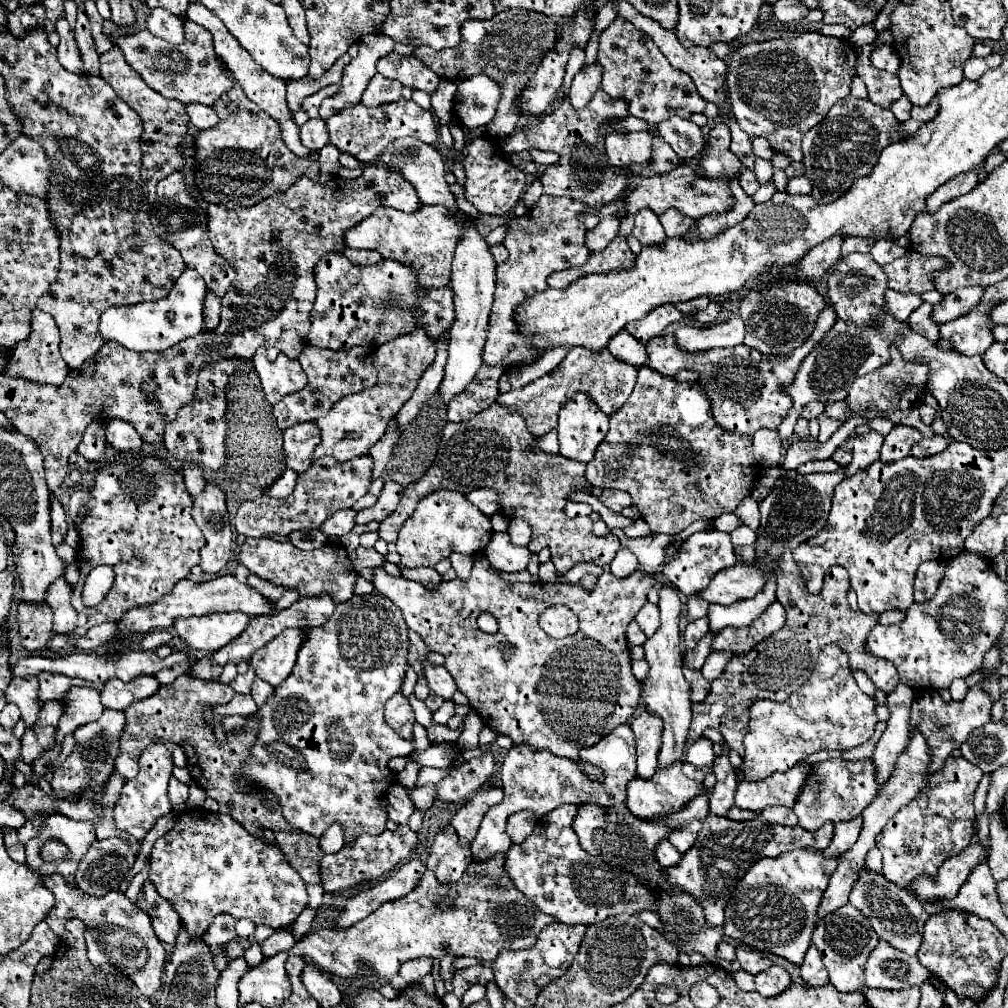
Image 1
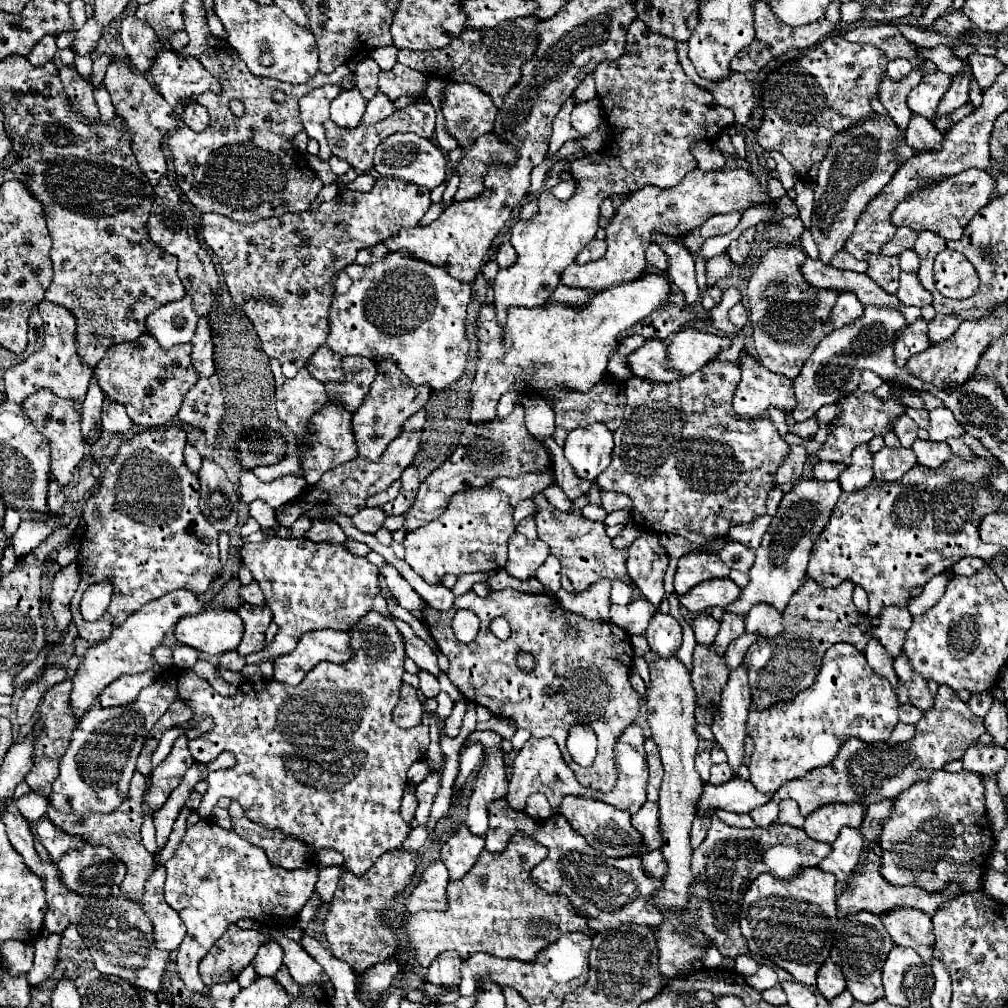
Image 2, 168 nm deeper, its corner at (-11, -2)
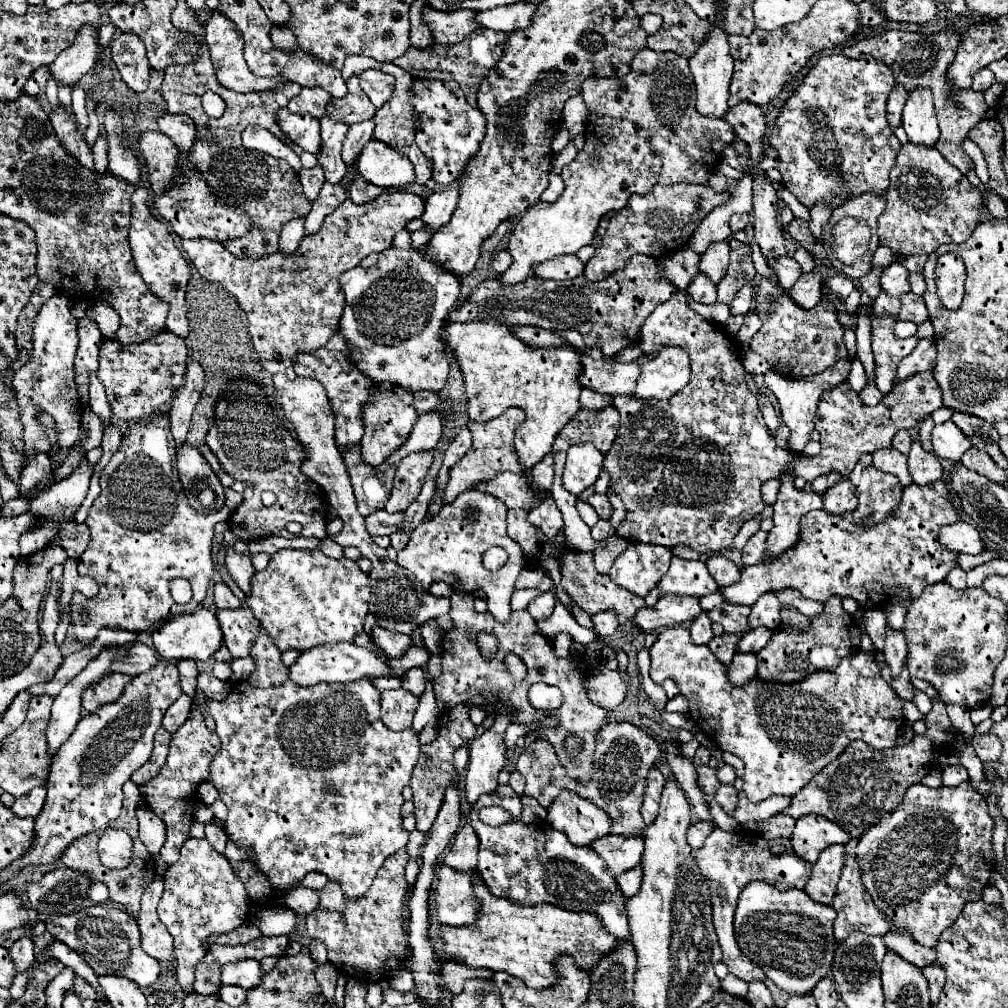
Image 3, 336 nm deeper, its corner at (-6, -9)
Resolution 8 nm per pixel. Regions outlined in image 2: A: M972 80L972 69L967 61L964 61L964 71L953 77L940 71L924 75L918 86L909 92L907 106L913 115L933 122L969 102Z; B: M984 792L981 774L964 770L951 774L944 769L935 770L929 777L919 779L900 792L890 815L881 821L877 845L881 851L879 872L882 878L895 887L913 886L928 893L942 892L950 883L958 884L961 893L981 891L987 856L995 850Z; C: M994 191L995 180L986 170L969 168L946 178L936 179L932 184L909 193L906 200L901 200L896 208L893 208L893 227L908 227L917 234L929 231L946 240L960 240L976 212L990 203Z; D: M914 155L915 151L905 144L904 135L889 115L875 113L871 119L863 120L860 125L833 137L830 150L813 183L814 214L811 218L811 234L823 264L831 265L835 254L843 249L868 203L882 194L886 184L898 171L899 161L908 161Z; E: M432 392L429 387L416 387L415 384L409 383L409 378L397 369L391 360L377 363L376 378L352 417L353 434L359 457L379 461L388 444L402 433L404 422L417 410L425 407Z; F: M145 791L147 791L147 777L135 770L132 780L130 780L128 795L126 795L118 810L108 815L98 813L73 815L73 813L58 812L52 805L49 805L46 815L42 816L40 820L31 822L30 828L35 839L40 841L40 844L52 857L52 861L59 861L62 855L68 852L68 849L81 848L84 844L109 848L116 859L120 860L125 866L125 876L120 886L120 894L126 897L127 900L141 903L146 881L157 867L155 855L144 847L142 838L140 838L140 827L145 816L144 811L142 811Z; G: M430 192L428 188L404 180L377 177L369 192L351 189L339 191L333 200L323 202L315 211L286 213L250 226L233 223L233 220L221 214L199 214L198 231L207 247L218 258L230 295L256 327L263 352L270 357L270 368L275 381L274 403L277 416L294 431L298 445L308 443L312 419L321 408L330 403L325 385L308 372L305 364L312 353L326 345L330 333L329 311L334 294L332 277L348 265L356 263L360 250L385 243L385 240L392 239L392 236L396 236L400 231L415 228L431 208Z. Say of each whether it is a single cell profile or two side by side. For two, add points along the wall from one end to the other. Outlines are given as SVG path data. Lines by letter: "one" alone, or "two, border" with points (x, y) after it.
A: two, border (952, 77), (949, 86), (938, 102), (937, 116)
B: one
C: one
D: one
E: one
F: two, border (44, 816), (49, 818), (66, 834), (78, 837), (84, 843)
G: two, border (270, 359), (274, 358), (280, 364), (285, 377), (294, 376), (304, 367)

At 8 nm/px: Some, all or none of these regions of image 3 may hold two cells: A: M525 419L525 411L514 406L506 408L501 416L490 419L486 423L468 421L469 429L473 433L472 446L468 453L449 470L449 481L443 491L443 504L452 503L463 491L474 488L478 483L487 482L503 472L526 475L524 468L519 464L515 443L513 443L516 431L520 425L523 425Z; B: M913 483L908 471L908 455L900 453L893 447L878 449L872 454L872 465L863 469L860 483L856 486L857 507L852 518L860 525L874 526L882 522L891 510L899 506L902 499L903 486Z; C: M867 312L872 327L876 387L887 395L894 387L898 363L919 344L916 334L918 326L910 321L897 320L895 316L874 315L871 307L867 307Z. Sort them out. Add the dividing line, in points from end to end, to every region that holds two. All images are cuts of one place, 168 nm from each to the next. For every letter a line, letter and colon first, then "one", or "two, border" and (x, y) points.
A: one
B: two, border (872, 465), (881, 470), (891, 472), (902, 486)
C: two, border (897, 320), (893, 326), (893, 331), (900, 338), (915, 334)

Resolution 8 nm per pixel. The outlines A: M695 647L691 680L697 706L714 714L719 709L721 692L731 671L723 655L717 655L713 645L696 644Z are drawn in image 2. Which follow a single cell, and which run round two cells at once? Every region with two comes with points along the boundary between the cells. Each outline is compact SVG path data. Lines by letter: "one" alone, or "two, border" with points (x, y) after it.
A: one

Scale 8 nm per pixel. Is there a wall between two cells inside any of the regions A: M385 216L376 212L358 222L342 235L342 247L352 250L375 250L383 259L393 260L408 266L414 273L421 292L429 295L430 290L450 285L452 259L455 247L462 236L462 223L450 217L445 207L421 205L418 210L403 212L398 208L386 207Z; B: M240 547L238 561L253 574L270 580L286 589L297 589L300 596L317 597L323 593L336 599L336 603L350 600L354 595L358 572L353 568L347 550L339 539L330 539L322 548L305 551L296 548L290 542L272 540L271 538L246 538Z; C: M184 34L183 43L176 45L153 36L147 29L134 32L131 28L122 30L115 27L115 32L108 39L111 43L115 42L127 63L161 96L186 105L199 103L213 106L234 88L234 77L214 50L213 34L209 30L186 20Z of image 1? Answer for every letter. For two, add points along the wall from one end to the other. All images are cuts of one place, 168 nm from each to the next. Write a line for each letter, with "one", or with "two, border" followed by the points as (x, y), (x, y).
A: one
B: one
C: one

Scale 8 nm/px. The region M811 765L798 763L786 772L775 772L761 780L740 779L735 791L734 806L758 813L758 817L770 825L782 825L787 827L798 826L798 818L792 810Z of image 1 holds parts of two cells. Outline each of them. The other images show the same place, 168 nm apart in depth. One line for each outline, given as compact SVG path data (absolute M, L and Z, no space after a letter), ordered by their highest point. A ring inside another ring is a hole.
M798 763L786 772L775 772L761 780L740 779L735 791L734 806L761 813L769 805L792 808L811 765Z
M769 805L761 813L758 813L758 817L770 825L798 826L798 818L795 812L786 806Z

